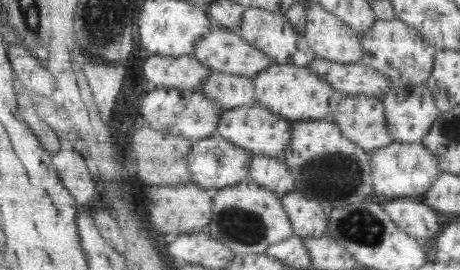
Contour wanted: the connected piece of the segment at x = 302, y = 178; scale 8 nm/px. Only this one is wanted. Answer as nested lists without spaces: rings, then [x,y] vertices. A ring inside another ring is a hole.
[[[326,118],[291,121],[289,127],[291,140],[282,153],[281,160],[296,177],[298,191],[327,203],[346,202],[357,196],[371,197],[368,155],[346,139],[334,121]]]

